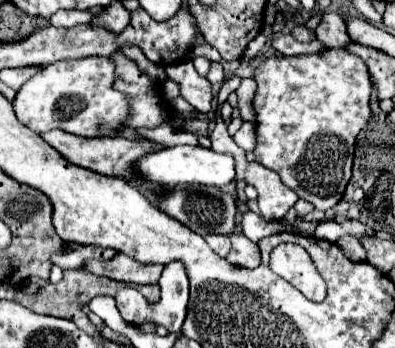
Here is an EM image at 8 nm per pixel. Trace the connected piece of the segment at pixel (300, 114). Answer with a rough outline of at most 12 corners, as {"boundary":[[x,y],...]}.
{"boundary":[[346,49],[268,57],[256,161],[300,199],[338,201],[370,77]]}

